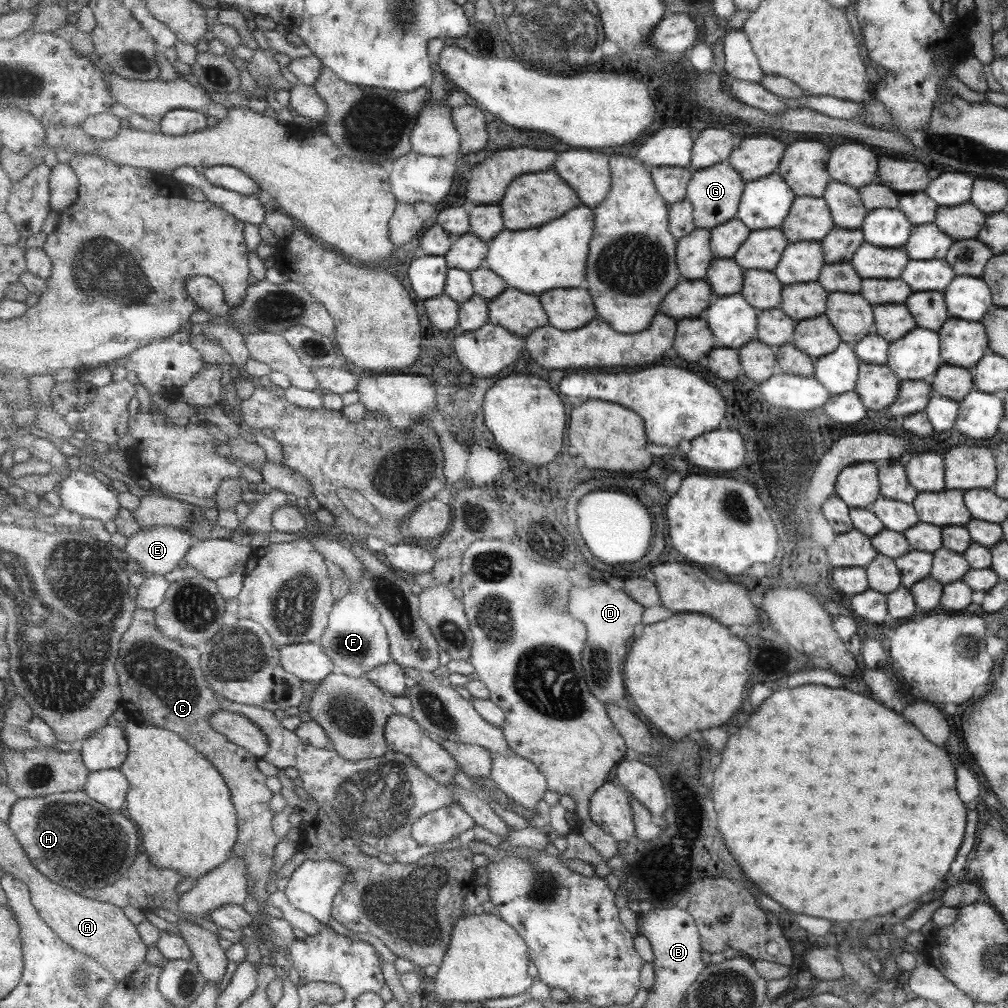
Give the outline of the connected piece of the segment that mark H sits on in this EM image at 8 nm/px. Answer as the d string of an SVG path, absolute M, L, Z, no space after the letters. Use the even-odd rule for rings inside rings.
M84 790L20 798L13 805L9 825L31 862L53 883L75 893L89 888L101 890L118 882L135 862L139 846L142 848L143 838L137 826L133 826L133 822L123 814L105 808Z

